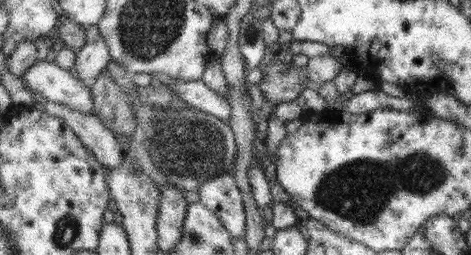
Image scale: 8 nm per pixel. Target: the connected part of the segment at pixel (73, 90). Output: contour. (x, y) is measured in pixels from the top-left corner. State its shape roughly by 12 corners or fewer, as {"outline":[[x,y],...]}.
{"outline":[[51,58],[21,79],[46,100],[93,112],[90,89]]}

